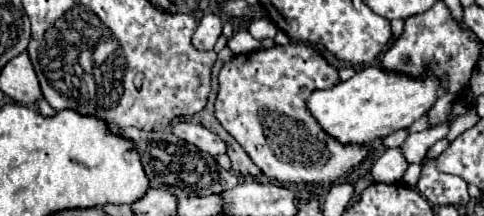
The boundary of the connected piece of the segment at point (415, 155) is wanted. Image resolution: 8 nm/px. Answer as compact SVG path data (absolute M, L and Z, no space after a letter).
M446 122L446 124L440 124L440 126L432 128L432 130L424 130L424 132L418 132L418 134L410 134L410 136L406 138L406 142L402 144L402 148L400 148L402 154L404 154L404 158L406 158L408 162L418 164L418 162L426 156L426 150L428 150L434 142L446 138L446 134L448 134L448 130L450 130L450 124L452 124L452 122Z

